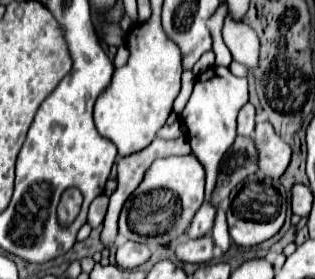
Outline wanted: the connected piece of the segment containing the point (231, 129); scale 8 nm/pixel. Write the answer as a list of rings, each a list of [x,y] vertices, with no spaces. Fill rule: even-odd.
[[[213,66],[213,68],[205,70],[203,74],[197,76],[193,94],[191,94],[185,110],[181,112],[183,124],[187,126],[187,138],[189,138],[189,144],[193,148],[193,154],[201,160],[201,164],[205,166],[205,172],[207,172],[205,202],[197,210],[197,216],[193,218],[193,224],[189,226],[189,238],[203,238],[203,236],[211,234],[211,230],[213,230],[217,208],[213,206],[211,196],[213,196],[213,188],[217,184],[219,164],[221,164],[225,152],[233,146],[233,142],[237,138],[237,114],[239,114],[241,106],[247,104],[247,100],[249,100],[247,80],[233,76],[229,72],[229,68]]]

